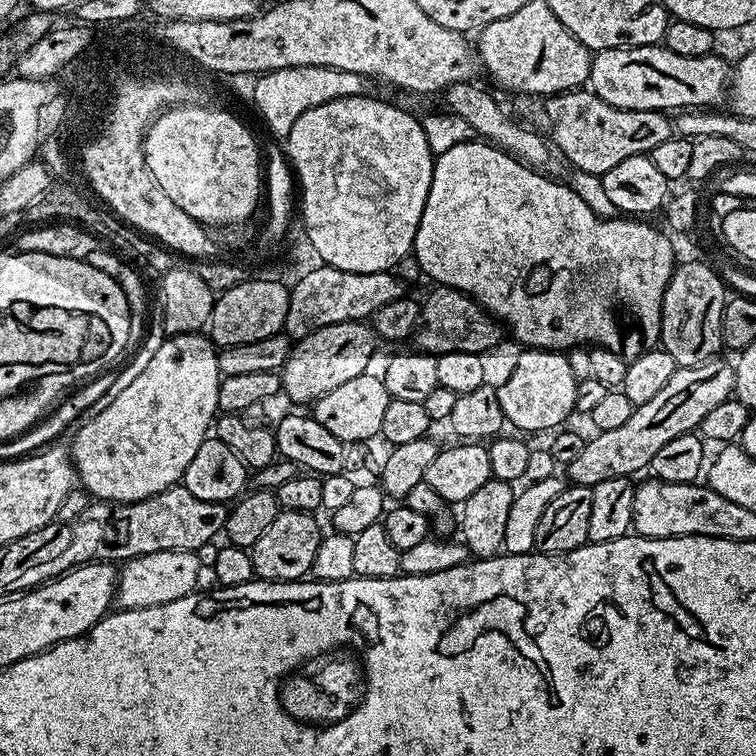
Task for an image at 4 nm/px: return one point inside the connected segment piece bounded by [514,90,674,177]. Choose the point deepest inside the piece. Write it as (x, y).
(594, 136)

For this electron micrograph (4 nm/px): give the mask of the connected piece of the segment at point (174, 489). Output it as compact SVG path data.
M180 482L132 504L89 502L79 520L75 521L70 546L66 546L66 550L62 550L62 554L51 562L41 562L39 566L32 567L26 577L27 583L39 586L79 565L93 562L127 562L155 552L199 553L200 548L223 533L229 511L228 504L194 498L194 494L190 494L190 490L186 490Z

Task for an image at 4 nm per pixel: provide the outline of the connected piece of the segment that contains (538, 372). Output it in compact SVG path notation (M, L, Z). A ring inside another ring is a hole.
M525 349L512 372L497 387L505 421L521 433L553 431L561 427L561 423L575 411L576 382L565 353L553 349Z

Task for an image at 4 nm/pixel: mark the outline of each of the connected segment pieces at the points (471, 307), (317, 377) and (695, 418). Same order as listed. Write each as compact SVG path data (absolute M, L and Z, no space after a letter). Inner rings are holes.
M436 286L433 289L433 292L428 297L423 297L420 305L420 322L417 324L414 333L415 347L419 351L429 352L434 357L441 356L442 354L454 354L455 352L488 354L488 351L500 340L501 325L497 323L494 317L478 301L467 296L465 292L443 286Z
M351 320L350 322L338 322L334 326L322 326L322 330L314 330L306 338L295 341L292 345L292 353L288 356L282 369L282 392L289 396L296 404L311 405L318 398L330 394L330 390L350 382L350 378L358 378L369 371L368 363L376 352L378 337L375 327L363 320Z
M713 358L689 368L677 367L670 382L666 382L650 402L633 407L630 419L623 426L596 432L593 440L589 439L582 446L578 458L566 465L567 479L576 486L591 486L606 482L606 478L635 477L635 472L643 468L645 471L651 465L654 454L658 454L666 442L687 432L695 433L702 418L733 395L735 367L720 359Z

